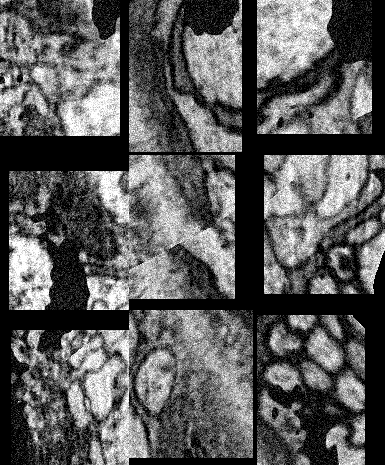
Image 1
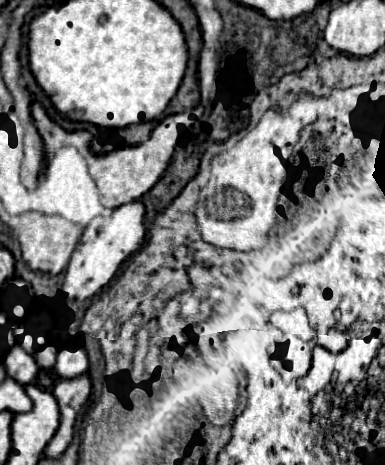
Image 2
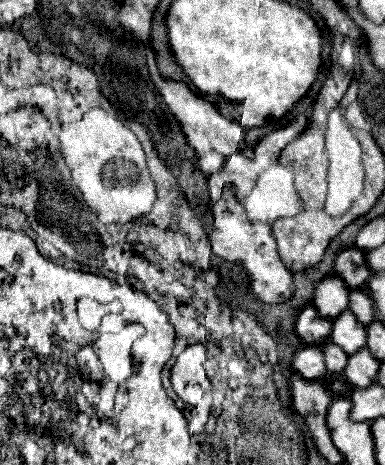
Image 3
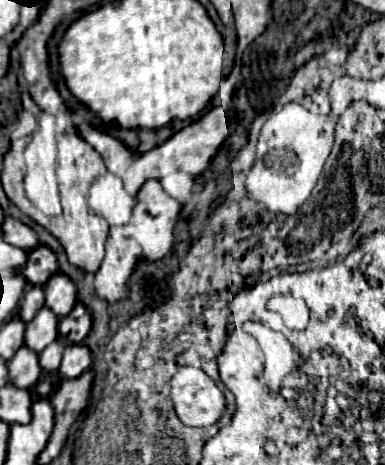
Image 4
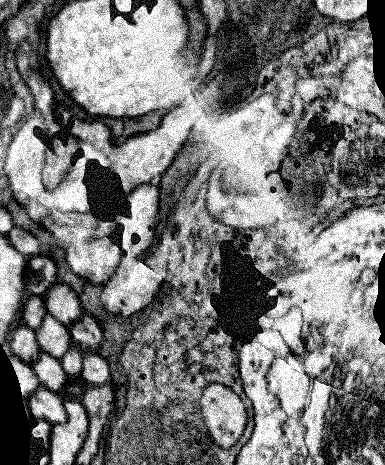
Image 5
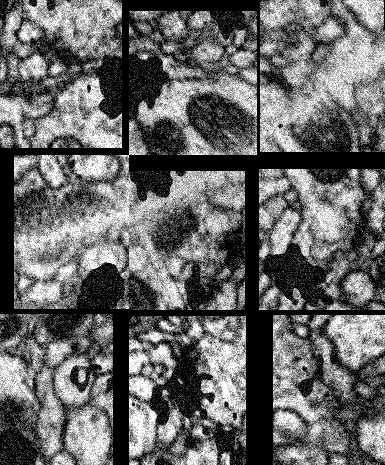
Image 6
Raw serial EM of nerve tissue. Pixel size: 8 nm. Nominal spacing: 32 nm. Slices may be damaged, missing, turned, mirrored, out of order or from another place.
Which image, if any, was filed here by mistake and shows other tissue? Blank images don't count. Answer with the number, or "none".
6

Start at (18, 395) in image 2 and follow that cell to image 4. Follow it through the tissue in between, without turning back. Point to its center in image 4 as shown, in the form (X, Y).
(13, 406)

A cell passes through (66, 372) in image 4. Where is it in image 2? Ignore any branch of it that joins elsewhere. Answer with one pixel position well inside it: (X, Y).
(73, 361)

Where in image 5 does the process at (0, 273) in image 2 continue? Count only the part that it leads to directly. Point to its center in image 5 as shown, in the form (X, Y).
(42, 269)

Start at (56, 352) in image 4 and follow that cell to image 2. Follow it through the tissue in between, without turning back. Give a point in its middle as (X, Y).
(47, 356)

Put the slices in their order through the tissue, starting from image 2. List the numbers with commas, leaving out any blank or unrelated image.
2, 5, 1, 3, 4

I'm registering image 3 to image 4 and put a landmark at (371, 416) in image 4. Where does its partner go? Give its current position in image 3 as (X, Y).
(30, 411)

